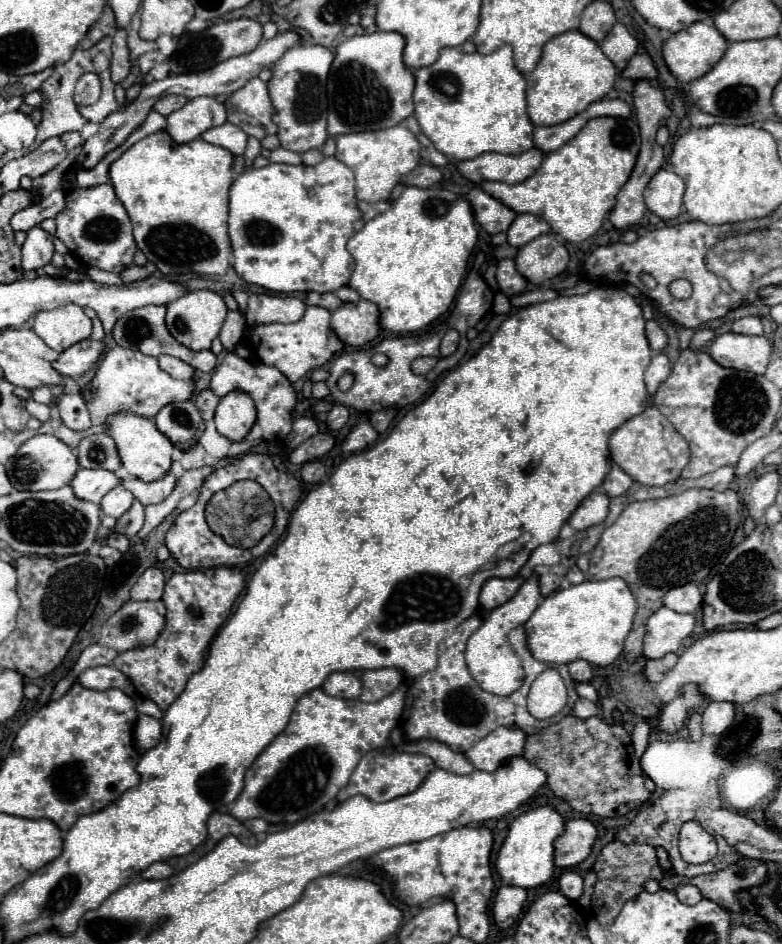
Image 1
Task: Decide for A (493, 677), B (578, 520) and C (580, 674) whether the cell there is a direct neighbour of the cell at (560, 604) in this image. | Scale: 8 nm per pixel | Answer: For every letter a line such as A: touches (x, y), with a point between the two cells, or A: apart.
A: touches (532, 613)
B: apart
C: touches (585, 661)

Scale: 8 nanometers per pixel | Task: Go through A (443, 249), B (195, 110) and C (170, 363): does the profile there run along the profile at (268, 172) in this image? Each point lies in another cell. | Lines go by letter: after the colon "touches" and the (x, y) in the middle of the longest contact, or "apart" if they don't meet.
A: touches (350, 253)
B: apart
C: apart

